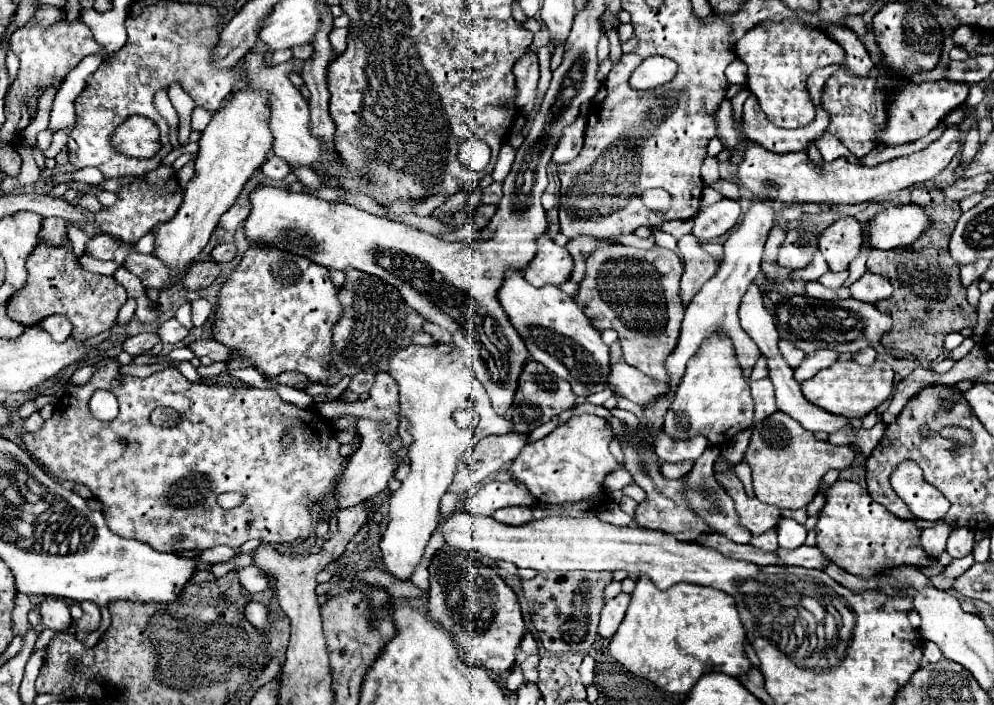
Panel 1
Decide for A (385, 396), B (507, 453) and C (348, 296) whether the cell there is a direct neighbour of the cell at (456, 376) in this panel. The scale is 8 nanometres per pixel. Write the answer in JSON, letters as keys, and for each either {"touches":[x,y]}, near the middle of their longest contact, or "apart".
{"A":{"touches":[398,390]},"B":{"touches":[467,450]},"C":{"touches":[391,358]}}

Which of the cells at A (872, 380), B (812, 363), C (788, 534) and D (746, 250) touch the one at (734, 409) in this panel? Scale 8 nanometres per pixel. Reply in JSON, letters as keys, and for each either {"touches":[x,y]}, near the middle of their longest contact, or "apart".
{"A":"apart","B":"apart","C":"apart","D":{"touches":[693,355]}}

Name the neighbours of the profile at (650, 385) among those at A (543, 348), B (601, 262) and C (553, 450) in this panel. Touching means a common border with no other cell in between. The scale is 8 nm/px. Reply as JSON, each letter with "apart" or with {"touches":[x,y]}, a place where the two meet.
{"A":{"touches":[608,374]},"B":{"touches":[645,374]},"C":"apart"}

